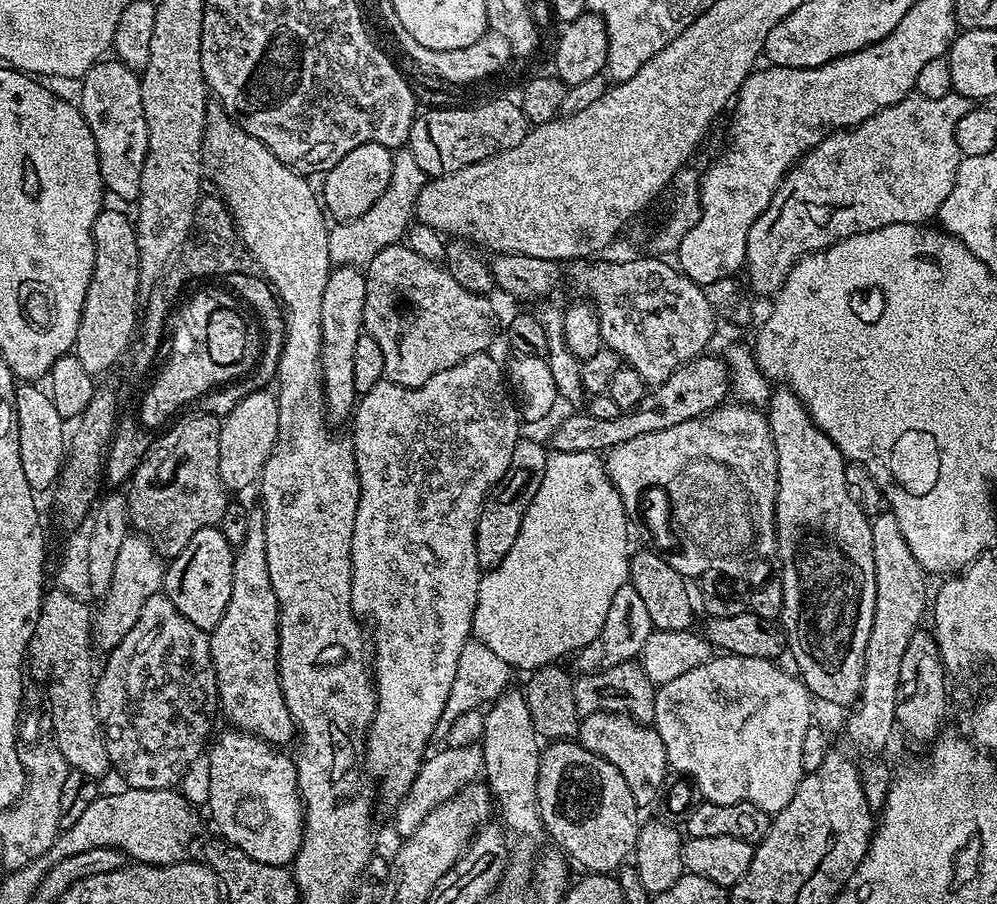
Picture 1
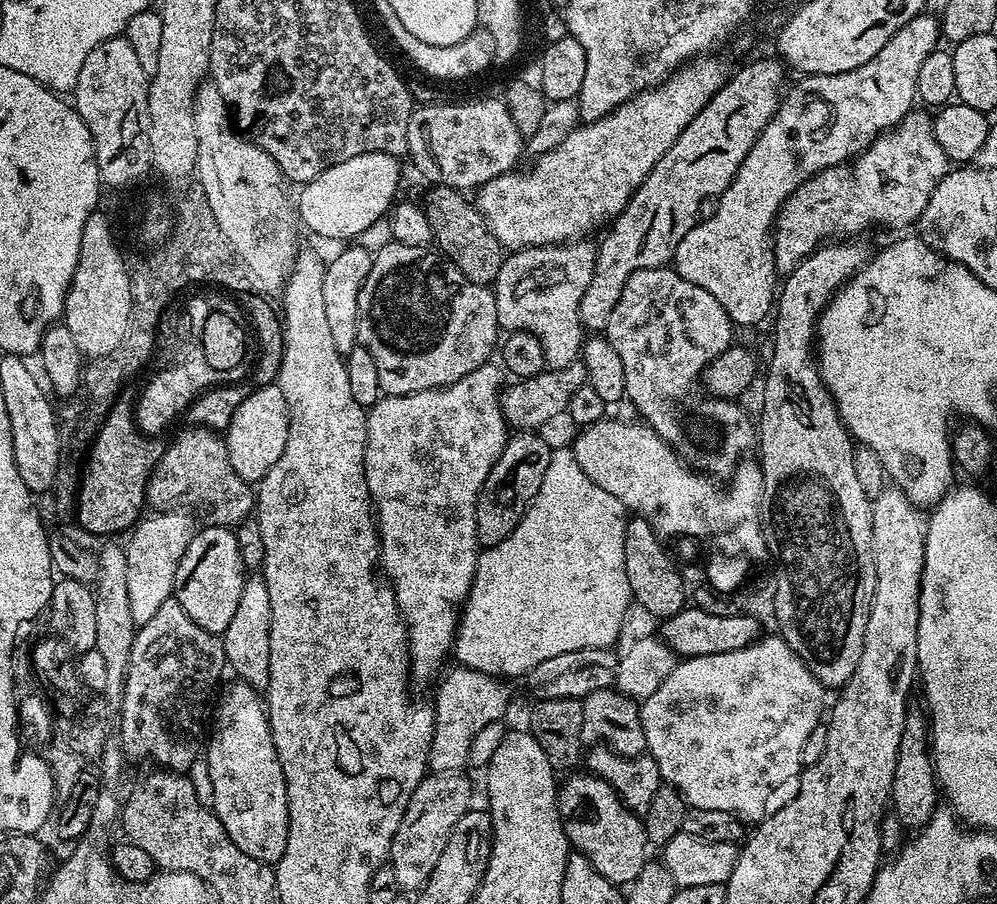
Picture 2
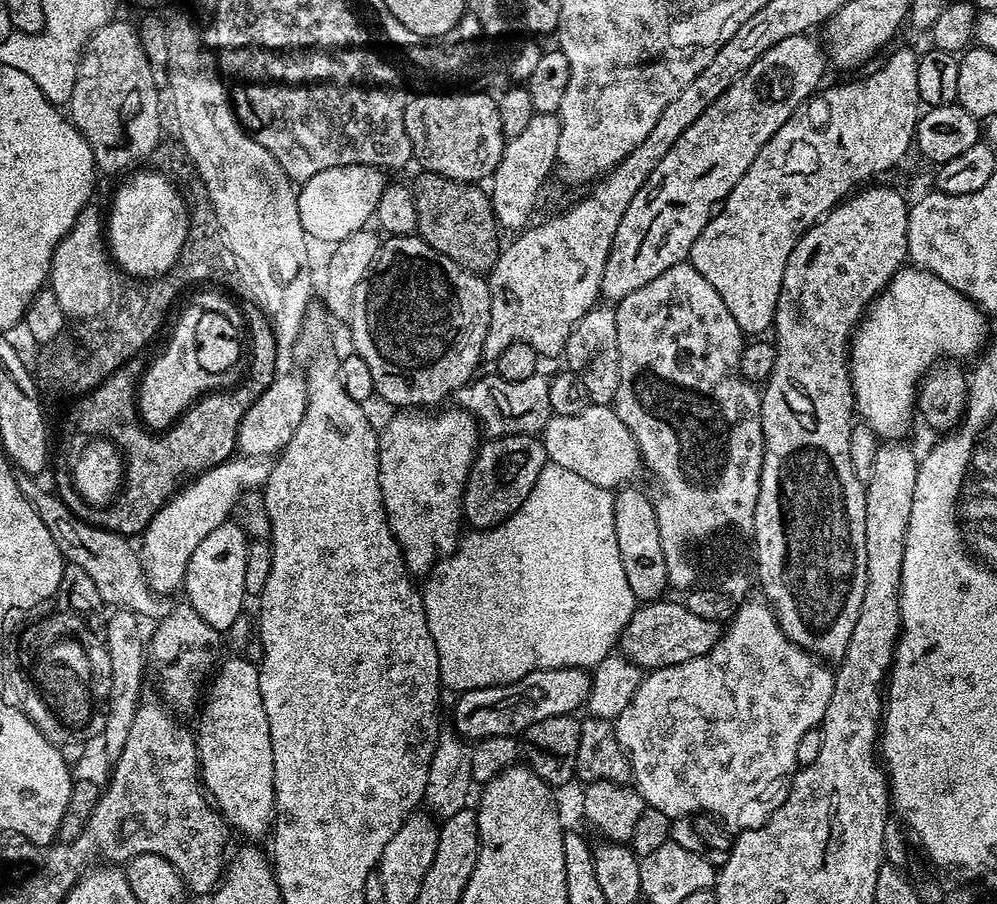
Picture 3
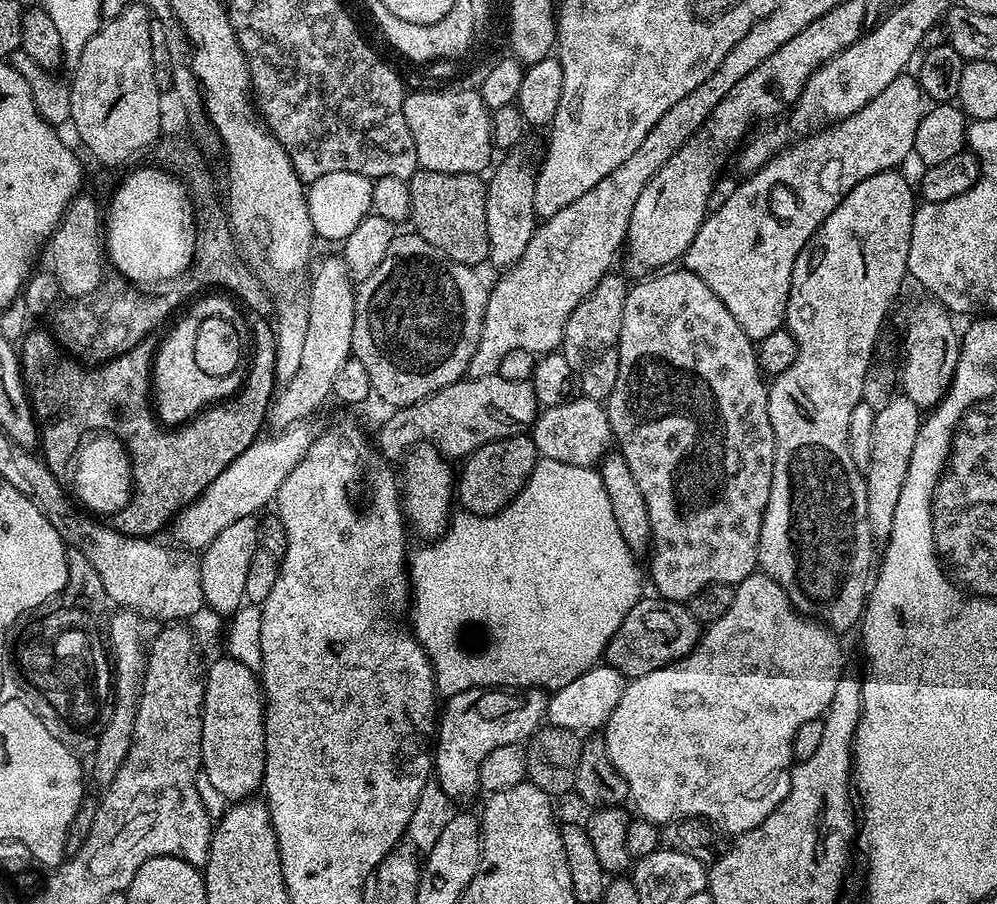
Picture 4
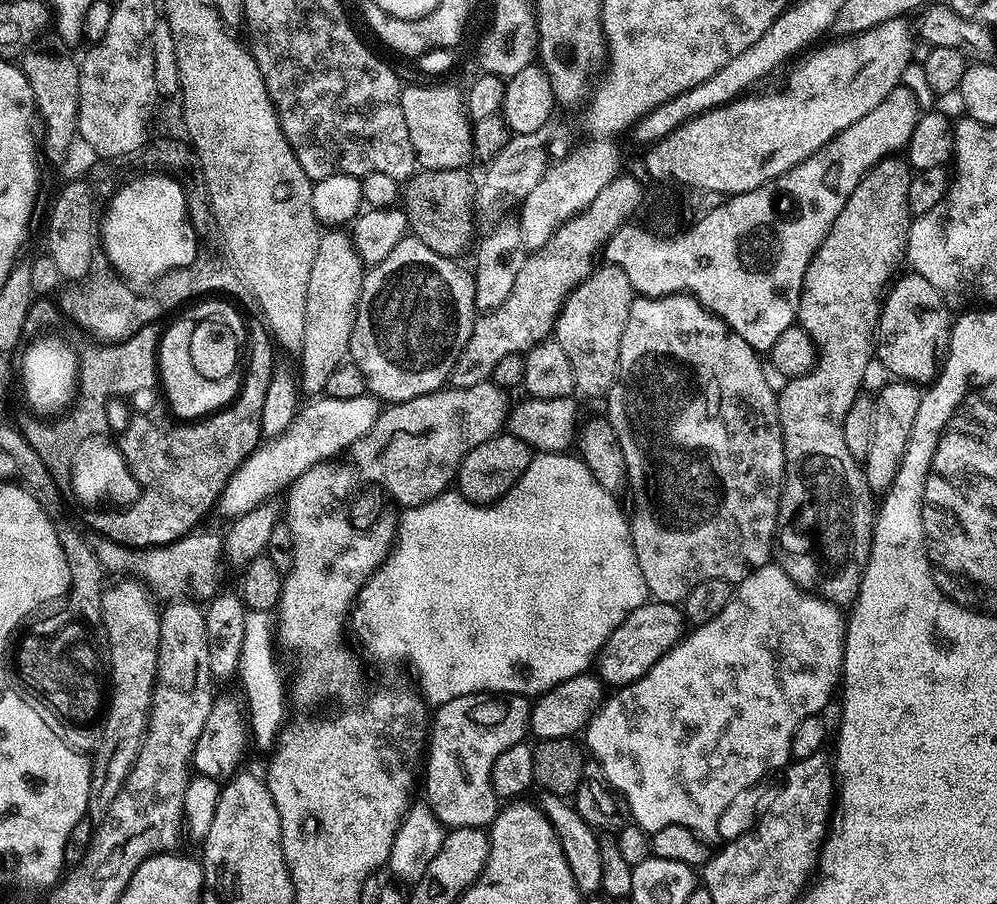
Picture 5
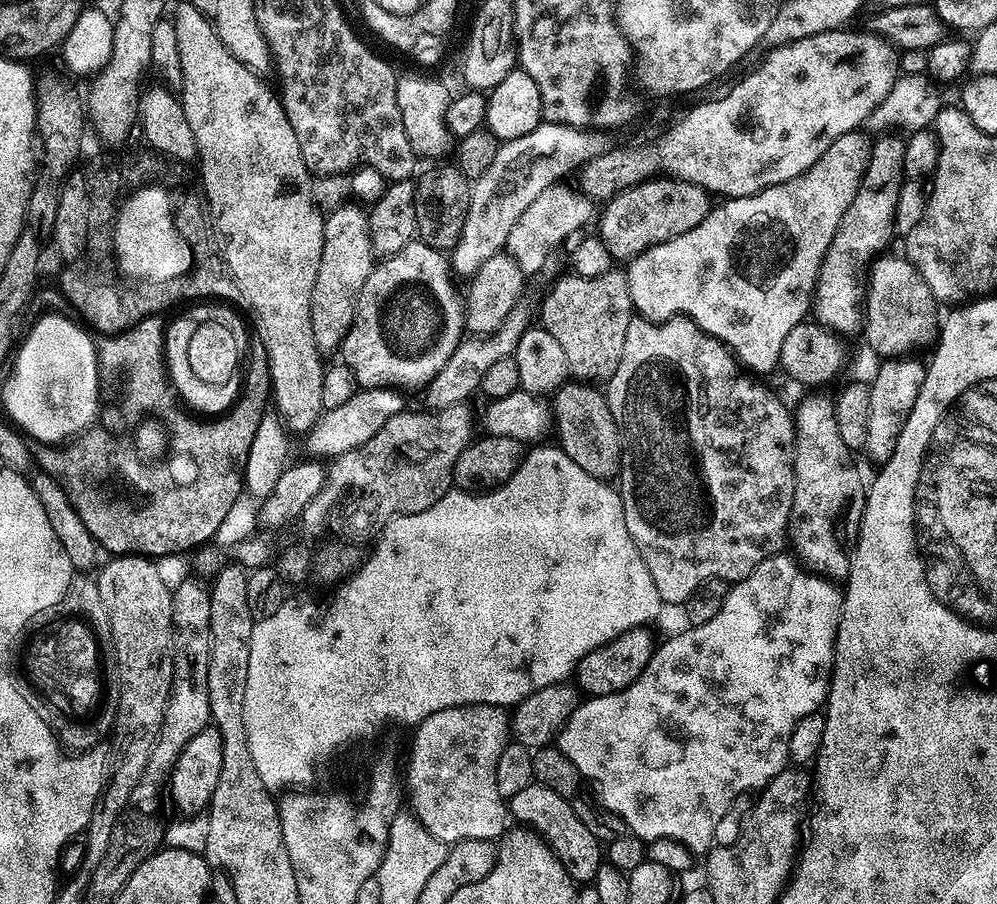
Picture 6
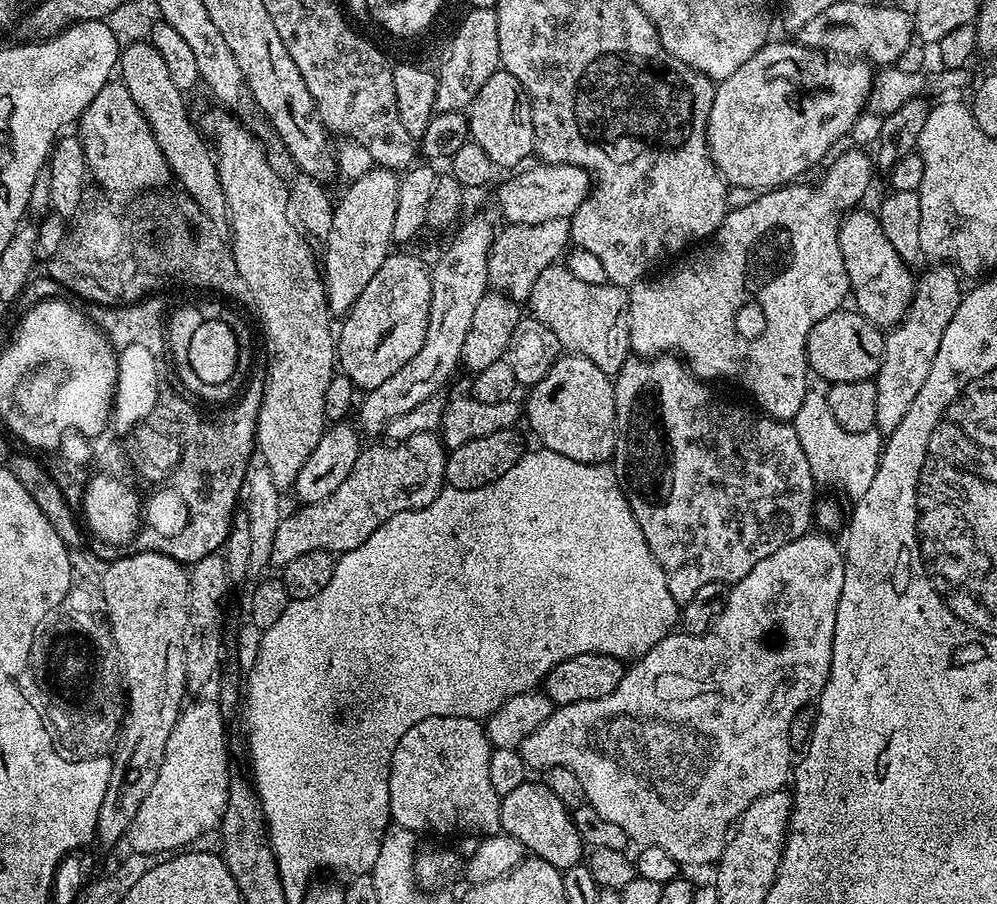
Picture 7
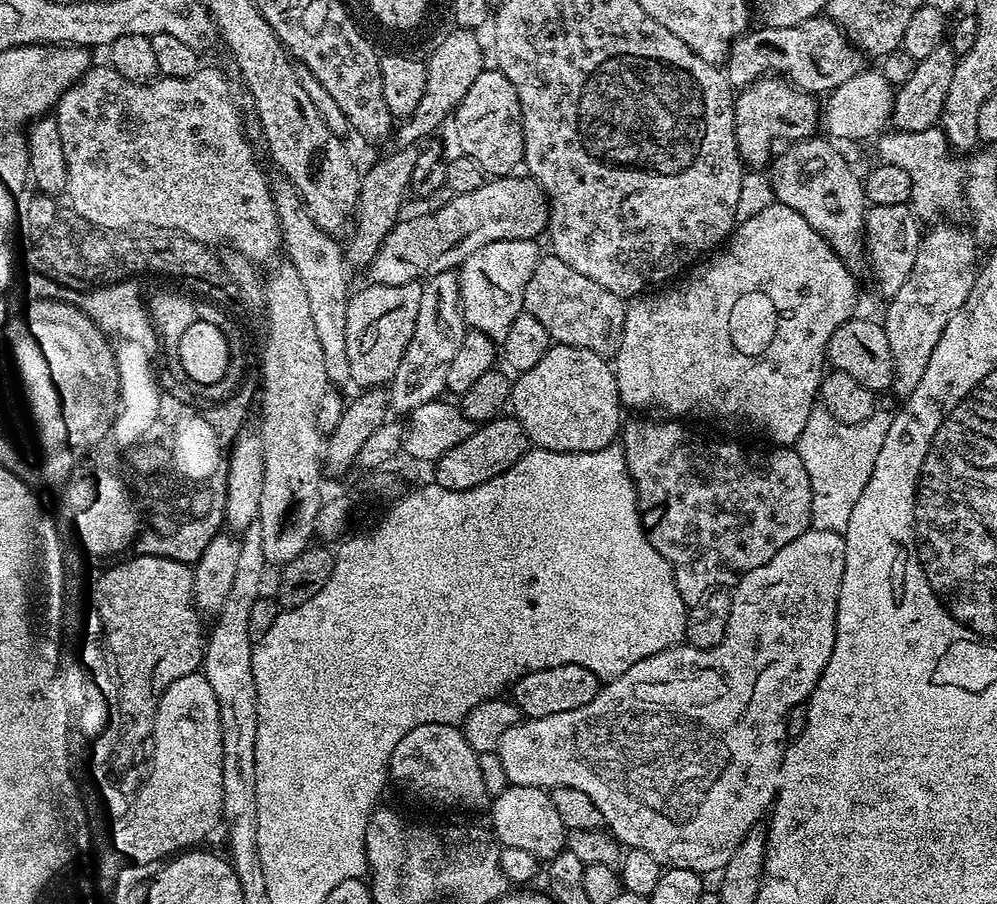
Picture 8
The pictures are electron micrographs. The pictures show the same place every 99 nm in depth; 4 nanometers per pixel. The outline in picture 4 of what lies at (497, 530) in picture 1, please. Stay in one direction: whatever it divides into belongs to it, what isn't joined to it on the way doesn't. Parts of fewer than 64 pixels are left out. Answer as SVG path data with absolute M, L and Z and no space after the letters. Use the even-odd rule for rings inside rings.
M531 435L507 436L494 442L486 442L481 448L472 451L463 461L464 469L458 472L458 504L463 511L473 512L476 516L493 516L501 512L509 502L526 486L530 474L538 463L538 453Z

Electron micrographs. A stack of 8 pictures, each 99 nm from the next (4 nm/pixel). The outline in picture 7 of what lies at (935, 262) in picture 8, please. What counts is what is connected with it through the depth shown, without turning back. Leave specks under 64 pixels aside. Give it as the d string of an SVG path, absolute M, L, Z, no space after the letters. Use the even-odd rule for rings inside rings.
M932 266L929 272L915 277L912 300L904 316L884 336L884 349L881 352L880 369L874 377L876 397L874 398L875 431L887 434L898 430L898 422L906 418L906 410L918 398L930 366L934 366L934 354L942 346L942 334L950 326L950 318L958 310L962 299L961 277L951 266Z

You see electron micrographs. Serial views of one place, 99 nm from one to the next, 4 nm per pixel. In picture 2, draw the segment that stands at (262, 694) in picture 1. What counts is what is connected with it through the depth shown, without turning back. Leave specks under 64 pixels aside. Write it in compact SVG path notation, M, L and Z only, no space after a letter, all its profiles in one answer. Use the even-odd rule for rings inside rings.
M252 574L245 579L242 598L238 598L234 616L222 633L222 656L227 667L229 664L243 683L257 690L267 689L270 670L270 594L263 575Z

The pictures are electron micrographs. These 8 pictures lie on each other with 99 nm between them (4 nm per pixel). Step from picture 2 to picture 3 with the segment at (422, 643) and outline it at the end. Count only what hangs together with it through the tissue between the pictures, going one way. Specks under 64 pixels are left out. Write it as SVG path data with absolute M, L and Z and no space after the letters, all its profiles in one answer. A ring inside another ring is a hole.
M459 406L439 410L400 410L378 432L380 454L380 489L388 525L396 535L409 573L428 574L441 560L456 551L461 539L460 524L464 520L464 487L472 475L472 466L482 444L482 428L475 416Z

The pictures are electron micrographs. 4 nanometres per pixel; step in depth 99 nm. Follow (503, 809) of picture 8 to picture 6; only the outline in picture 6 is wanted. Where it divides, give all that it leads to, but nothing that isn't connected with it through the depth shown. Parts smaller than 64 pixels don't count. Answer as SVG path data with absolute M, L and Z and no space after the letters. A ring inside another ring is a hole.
M533 782L530 786L526 786L526 790L514 794L512 799L507 801L507 805L511 819L517 825L544 837L548 847L552 849L558 862L562 862L566 874L570 874L572 880L595 881L602 866L602 845L598 838L594 838L594 834L590 834L586 822L578 818L573 801L569 797L554 794L554 790Z

